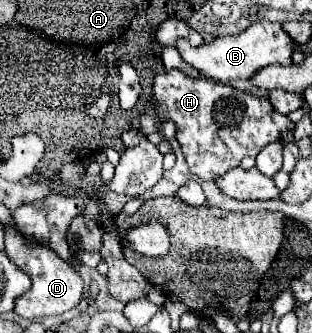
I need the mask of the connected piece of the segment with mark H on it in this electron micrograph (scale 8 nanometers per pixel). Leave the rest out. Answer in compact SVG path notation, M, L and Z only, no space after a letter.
M179 70L155 76L155 106L141 114L141 132L157 132L155 122L171 118L177 124L177 140L189 170L199 180L215 180L229 168L239 166L245 156L255 156L263 146L279 142L285 130L295 130L295 122L281 116L261 98L209 80L189 78Z

